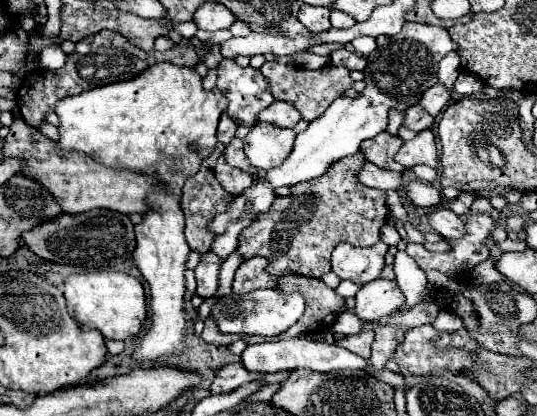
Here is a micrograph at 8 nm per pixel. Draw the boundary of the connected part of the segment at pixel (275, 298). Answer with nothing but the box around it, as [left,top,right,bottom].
[211,289,305,337]

